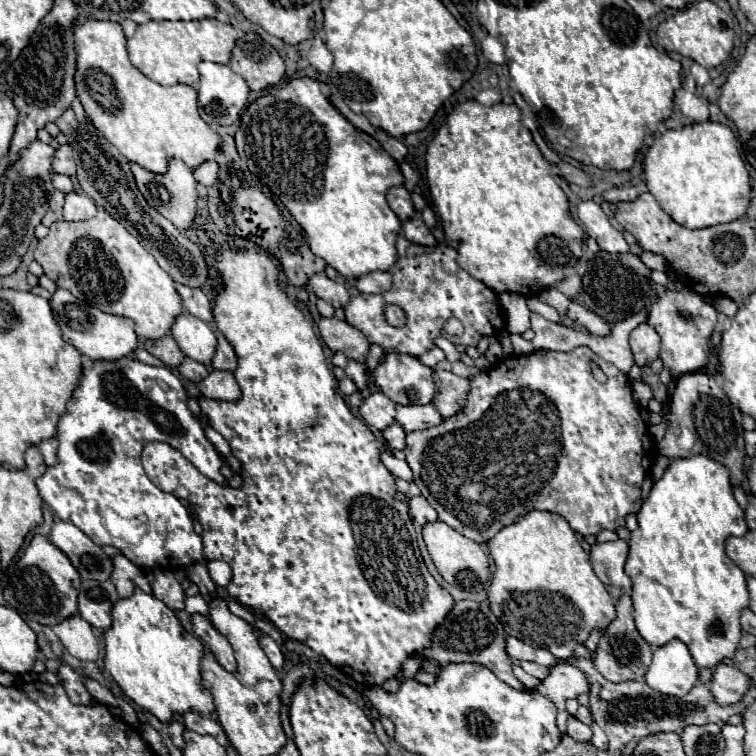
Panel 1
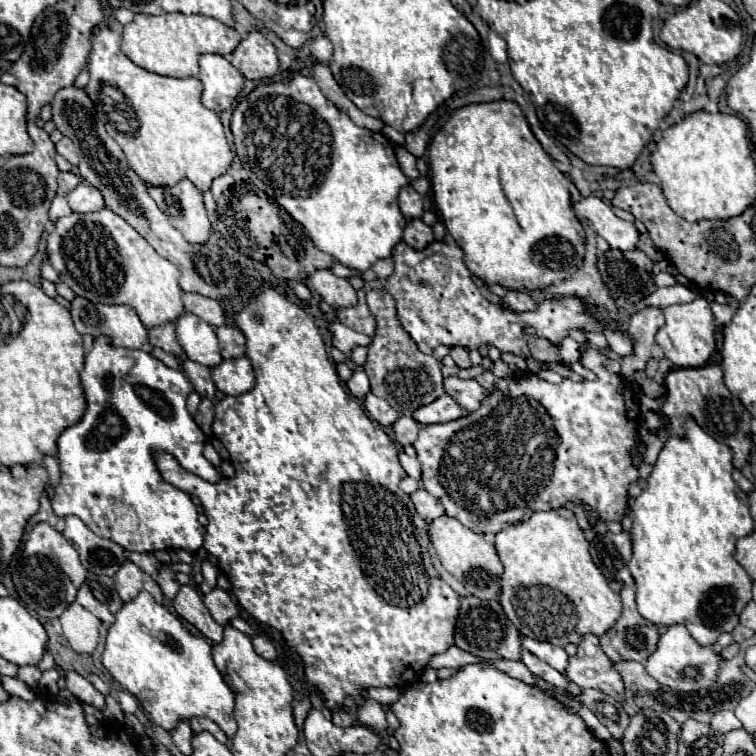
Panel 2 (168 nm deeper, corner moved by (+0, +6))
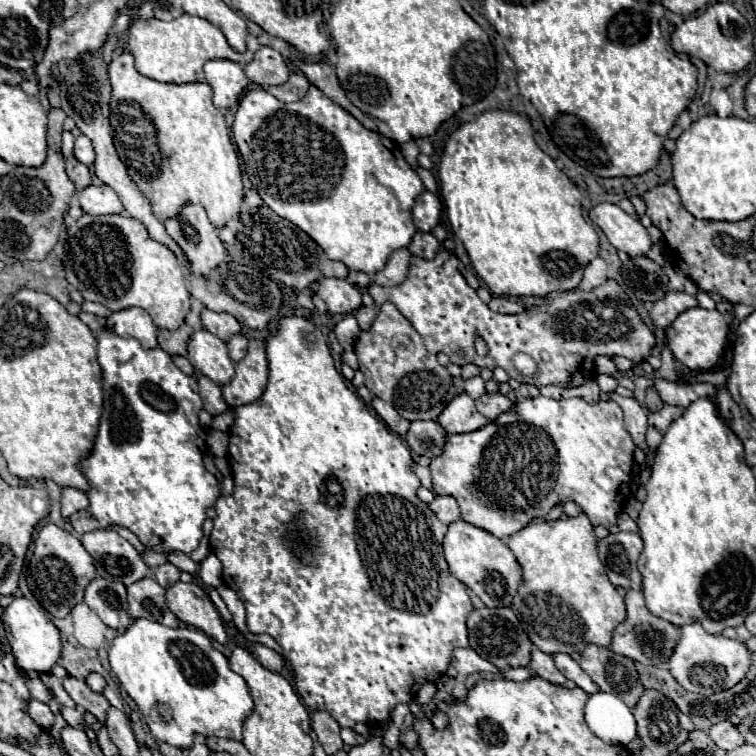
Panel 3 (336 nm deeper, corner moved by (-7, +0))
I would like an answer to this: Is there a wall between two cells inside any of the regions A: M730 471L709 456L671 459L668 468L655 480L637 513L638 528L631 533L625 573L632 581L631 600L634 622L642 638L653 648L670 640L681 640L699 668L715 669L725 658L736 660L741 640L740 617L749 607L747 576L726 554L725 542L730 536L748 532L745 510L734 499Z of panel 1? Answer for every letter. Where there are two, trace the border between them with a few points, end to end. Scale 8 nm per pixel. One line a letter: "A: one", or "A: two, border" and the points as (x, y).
A: one

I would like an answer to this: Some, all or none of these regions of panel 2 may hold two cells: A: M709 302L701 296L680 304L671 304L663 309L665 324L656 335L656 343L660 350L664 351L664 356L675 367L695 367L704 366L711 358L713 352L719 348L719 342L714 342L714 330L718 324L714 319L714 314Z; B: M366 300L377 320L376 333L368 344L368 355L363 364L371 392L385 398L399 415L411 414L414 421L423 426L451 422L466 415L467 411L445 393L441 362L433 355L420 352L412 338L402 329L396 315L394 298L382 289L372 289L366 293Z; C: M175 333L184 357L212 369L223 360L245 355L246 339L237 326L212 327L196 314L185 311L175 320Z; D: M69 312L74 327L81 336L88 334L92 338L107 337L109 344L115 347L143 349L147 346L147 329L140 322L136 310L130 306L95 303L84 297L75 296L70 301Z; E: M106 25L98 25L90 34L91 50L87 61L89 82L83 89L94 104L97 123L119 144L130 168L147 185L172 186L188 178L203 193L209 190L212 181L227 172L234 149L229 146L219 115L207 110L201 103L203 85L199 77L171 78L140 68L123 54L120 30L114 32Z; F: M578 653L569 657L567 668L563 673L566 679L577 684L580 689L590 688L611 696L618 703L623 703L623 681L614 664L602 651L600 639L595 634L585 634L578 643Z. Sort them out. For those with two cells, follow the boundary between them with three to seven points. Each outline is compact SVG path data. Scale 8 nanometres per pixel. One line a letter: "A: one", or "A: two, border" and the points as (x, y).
A: one
B: two, border (444, 392), (429, 403), (420, 405), (410, 413)
C: two, border (215, 327), (214, 333), (217, 337), (220, 354), (223, 359)
D: one
E: one
F: one

